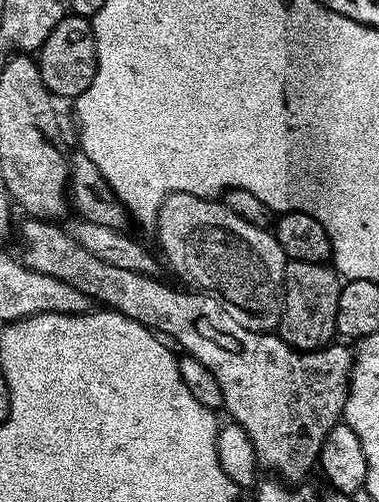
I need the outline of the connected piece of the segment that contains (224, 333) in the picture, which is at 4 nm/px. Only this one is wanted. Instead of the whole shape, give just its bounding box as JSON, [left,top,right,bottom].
[18,216,354,480]

